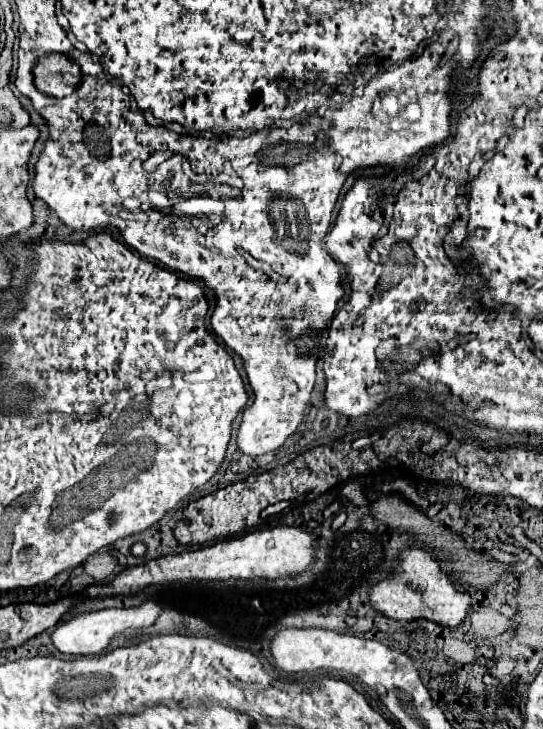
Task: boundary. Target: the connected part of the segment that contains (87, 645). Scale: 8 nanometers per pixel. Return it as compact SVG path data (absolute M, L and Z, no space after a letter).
M150 599L148 603L142 603L140 607L130 607L130 609L102 609L102 611L92 611L92 613L82 613L76 615L74 619L58 625L52 633L52 641L60 653L66 655L100 655L106 651L110 641L120 635L126 629L132 631L142 631L148 629L150 625L156 623L156 619L164 613L164 603L158 599Z

